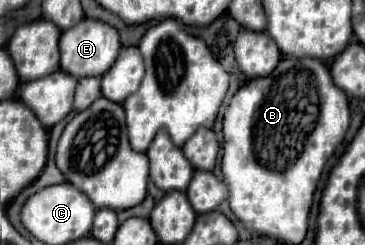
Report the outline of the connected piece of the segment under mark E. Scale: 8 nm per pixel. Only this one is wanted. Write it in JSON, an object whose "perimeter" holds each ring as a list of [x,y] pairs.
{"perimeter":[[[84,19],[72,29],[64,31],[60,37],[60,69],[70,73],[76,79],[82,77],[102,77],[110,65],[114,65],[116,57],[120,51],[120,39],[114,27],[102,23],[102,21],[92,21]]]}

